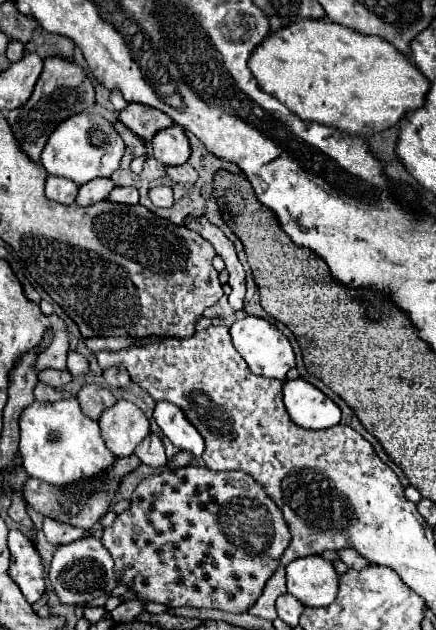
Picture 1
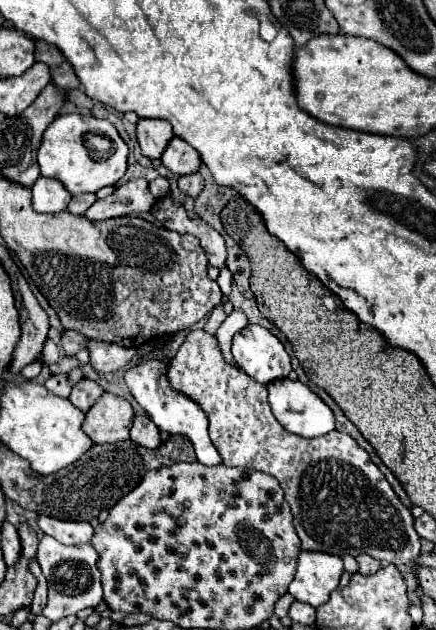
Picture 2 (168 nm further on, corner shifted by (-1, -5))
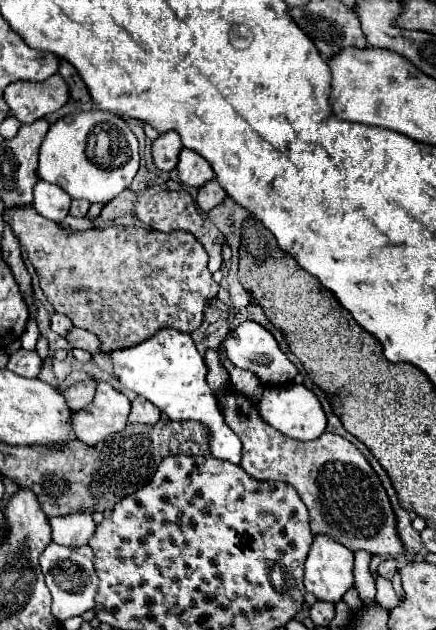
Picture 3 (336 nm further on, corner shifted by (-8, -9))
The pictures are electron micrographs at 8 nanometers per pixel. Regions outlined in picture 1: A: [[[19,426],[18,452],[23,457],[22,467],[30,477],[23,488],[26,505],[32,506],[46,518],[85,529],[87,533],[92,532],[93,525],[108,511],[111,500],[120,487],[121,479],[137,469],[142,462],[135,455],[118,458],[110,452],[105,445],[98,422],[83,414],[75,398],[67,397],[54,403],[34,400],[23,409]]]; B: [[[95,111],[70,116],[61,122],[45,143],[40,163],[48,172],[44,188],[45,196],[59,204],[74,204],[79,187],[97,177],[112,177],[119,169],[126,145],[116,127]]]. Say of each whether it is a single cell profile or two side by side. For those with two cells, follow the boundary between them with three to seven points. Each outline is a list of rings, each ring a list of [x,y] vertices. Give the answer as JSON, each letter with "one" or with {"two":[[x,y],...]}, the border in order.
{"A":{"two":[[118,458],[101,479],[86,479],[59,487],[42,479],[30,478]]},"B":{"two":[[48,175],[67,177],[79,186]]}}

